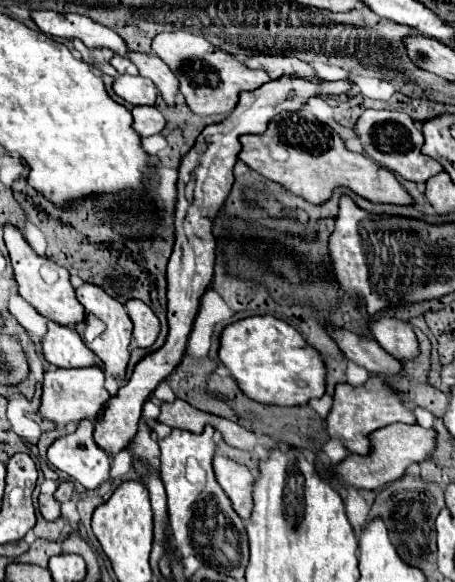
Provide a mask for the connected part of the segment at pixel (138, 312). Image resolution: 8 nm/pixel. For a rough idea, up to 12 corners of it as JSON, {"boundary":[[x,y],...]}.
{"boundary":[[139,299],[125,309],[137,347],[151,347],[161,331],[157,315]]}

